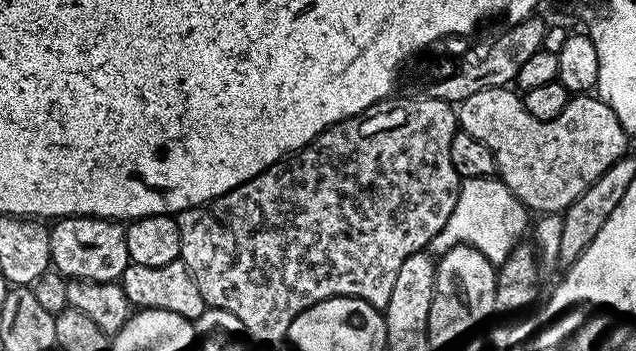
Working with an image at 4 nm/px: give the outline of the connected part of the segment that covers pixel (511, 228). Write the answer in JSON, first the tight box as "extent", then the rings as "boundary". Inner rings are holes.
{"extent":[427,176,530,265],"boundary":[[[495,176],[467,177],[458,189],[456,206],[444,227],[429,243],[427,250],[437,257],[459,243],[480,249],[490,263],[501,265],[530,225],[529,210],[512,194],[501,179]]]}

